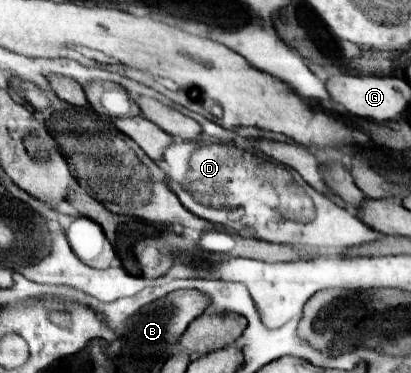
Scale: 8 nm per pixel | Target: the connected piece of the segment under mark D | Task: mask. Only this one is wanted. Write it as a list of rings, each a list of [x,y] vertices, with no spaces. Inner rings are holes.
[[[175,142],[165,150],[163,161],[158,165],[166,173],[169,187],[187,210],[215,226],[243,236],[289,246],[307,244],[311,248],[323,248],[331,252],[379,238],[379,234],[367,228],[355,212],[347,212],[327,196],[313,190],[295,170],[231,144],[221,146]],[[227,200],[229,206],[235,206],[236,209],[213,208],[223,204],[227,206]]]

